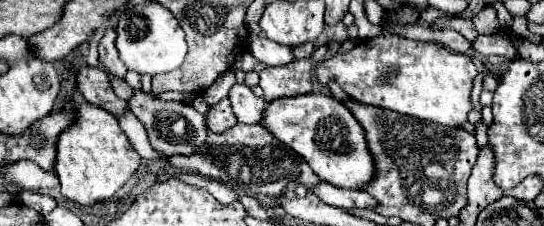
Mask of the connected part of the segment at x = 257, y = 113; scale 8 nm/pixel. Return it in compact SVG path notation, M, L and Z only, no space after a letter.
M240 83L230 89L228 97L240 123L262 123L266 109L266 101L262 97L256 97L246 85Z

